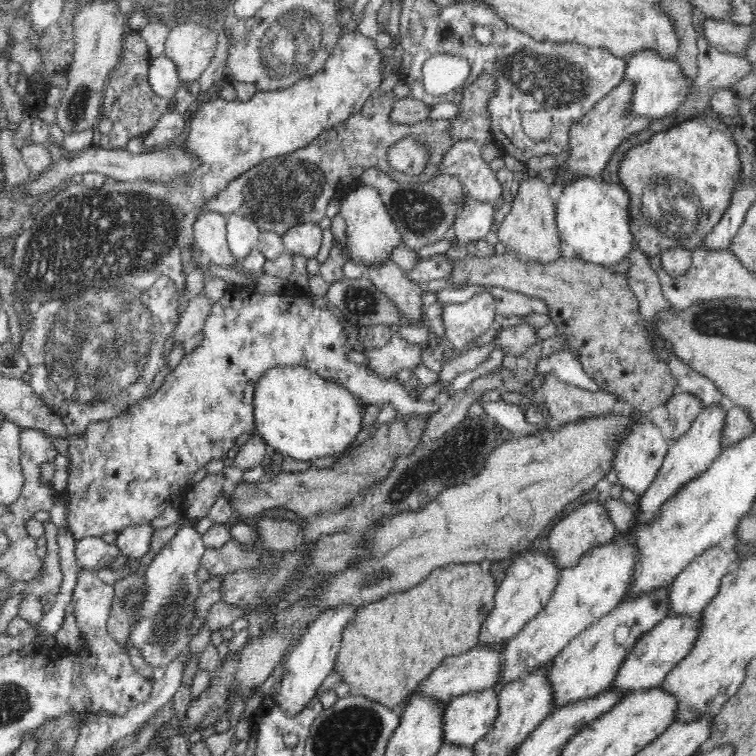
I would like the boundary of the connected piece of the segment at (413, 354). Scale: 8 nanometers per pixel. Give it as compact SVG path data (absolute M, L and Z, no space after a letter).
M344 324L347 334L347 343L358 352L368 355L365 367L386 380L396 380L398 372L406 368L413 368L422 364L423 345L406 341L406 339L394 335L383 347L367 349L361 347L358 341L357 329L349 324Z

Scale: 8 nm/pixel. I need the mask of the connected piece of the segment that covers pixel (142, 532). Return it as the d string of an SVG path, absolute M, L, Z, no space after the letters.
M150 524L133 525L124 528L118 533L115 541L119 546L119 552L128 559L140 560L150 552L150 540L153 534L153 527Z

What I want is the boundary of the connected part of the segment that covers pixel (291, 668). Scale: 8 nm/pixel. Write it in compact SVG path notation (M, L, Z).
M340 605L324 610L324 614L320 614L320 617L308 626L297 645L292 647L288 658L285 658L286 662L274 696L274 703L280 706L281 712L290 717L302 713L316 696L316 690L323 686L328 674L334 672L333 666L341 645L341 630L352 620L357 609L351 605Z

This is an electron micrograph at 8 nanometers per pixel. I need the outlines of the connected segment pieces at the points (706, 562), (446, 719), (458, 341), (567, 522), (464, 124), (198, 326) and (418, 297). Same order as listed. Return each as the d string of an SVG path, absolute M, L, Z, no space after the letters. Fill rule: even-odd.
M718 545L708 548L700 556L697 556L678 573L676 579L669 587L669 616L691 616L698 620L701 618L701 611L712 600L712 597L719 590L721 579L736 565L738 558L736 551L723 550Z
M486 689L453 698L442 715L443 744L474 746L494 728L497 691Z
M486 291L473 295L464 303L444 304L443 338L450 340L459 351L471 347L478 336L494 326L495 308L494 296Z
M598 500L584 502L583 506L573 510L550 529L547 537L549 542L548 551L551 553L550 559L560 570L576 566L584 553L596 549L600 545L611 544L616 532L616 527L610 521L604 505L600 504Z
M480 72L478 78L462 91L463 100L458 104L460 116L452 120L449 135L452 140L474 139L483 145L491 140L488 100L497 89L495 78Z
M199 294L188 300L188 305L184 312L180 314L177 327L174 330L174 346L168 355L168 368L171 372L171 366L176 366L181 361L181 355L184 354L182 342L186 341L194 334L202 331L206 318L212 312L213 304L204 294Z
M391 259L383 263L371 264L366 275L380 291L388 295L392 303L402 311L404 323L418 324L426 321L422 310L422 295L425 285L412 282Z

